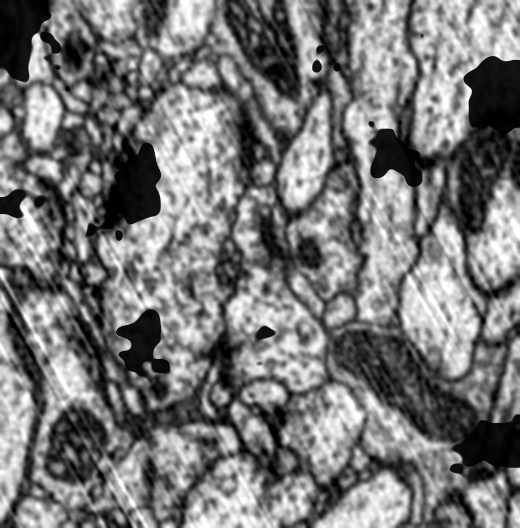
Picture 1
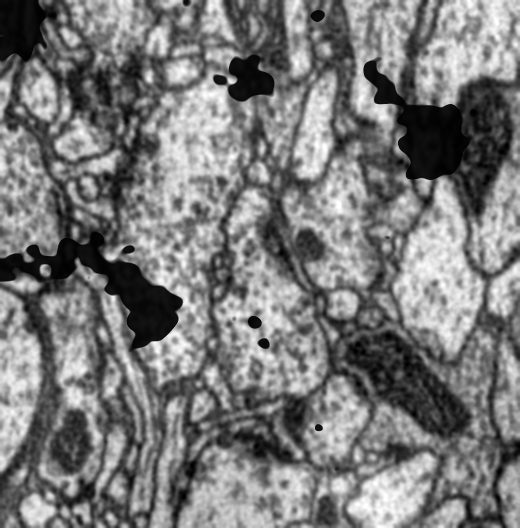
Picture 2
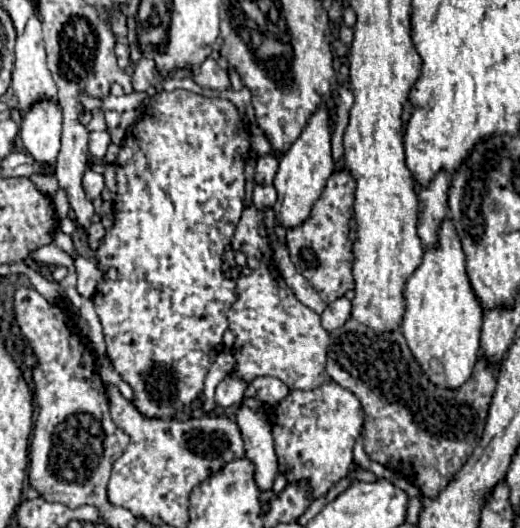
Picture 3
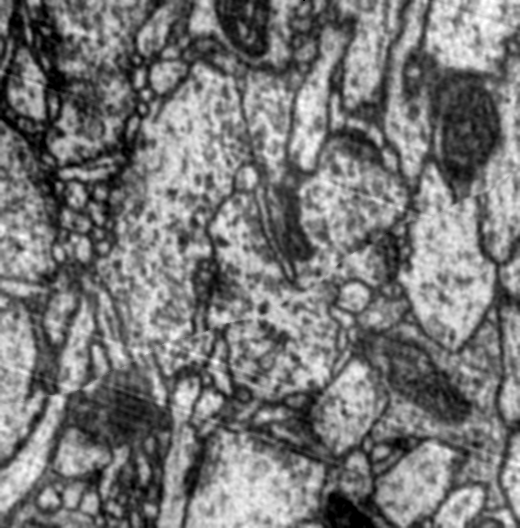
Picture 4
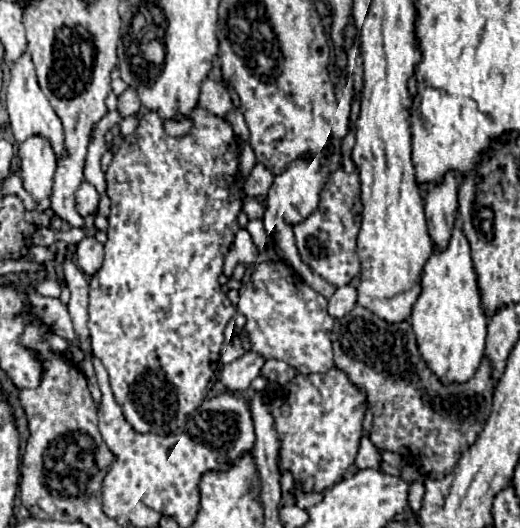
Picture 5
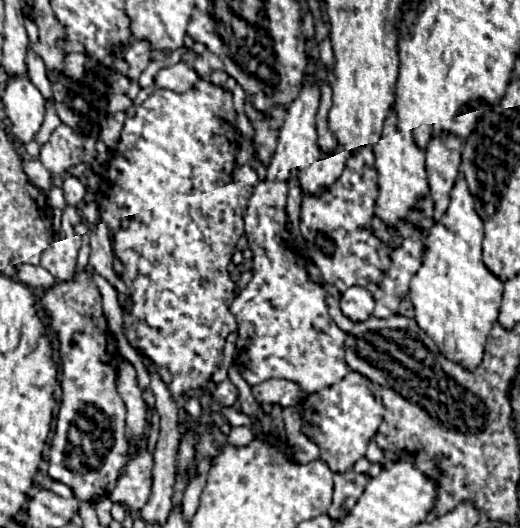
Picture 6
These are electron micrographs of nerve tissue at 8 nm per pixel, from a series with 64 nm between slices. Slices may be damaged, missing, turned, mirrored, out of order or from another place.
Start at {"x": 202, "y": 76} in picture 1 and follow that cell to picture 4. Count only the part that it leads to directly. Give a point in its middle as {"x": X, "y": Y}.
{"x": 164, "y": 77}

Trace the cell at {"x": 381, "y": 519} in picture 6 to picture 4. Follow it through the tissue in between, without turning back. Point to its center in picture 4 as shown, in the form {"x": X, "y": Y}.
{"x": 411, "y": 492}

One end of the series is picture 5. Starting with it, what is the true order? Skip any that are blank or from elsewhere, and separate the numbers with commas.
5, 3, 1, 6, 2, 4

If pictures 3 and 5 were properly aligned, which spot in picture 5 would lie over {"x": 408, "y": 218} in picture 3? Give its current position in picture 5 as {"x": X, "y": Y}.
{"x": 415, "y": 203}

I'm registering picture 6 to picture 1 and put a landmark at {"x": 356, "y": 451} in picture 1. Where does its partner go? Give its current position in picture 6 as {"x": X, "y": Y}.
{"x": 372, "y": 446}

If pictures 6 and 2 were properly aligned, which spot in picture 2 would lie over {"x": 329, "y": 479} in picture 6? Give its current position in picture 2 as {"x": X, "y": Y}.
{"x": 313, "y": 484}

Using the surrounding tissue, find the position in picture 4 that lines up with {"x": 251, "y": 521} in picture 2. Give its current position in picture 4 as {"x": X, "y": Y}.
{"x": 262, "y": 517}

